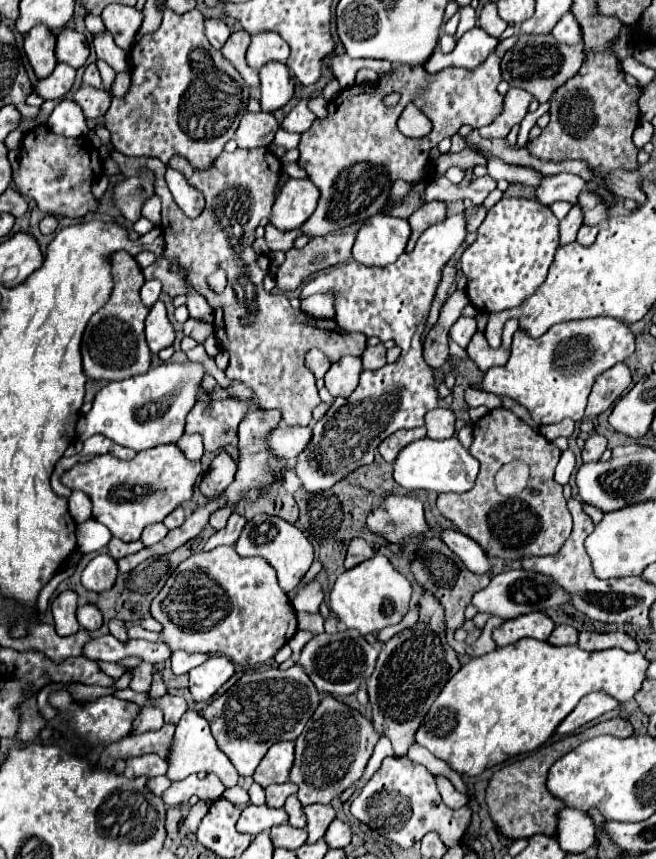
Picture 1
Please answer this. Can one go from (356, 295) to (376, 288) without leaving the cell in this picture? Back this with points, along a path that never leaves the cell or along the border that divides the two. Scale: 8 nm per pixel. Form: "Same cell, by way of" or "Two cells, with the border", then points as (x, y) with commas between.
Same cell, by way of (375, 296)

